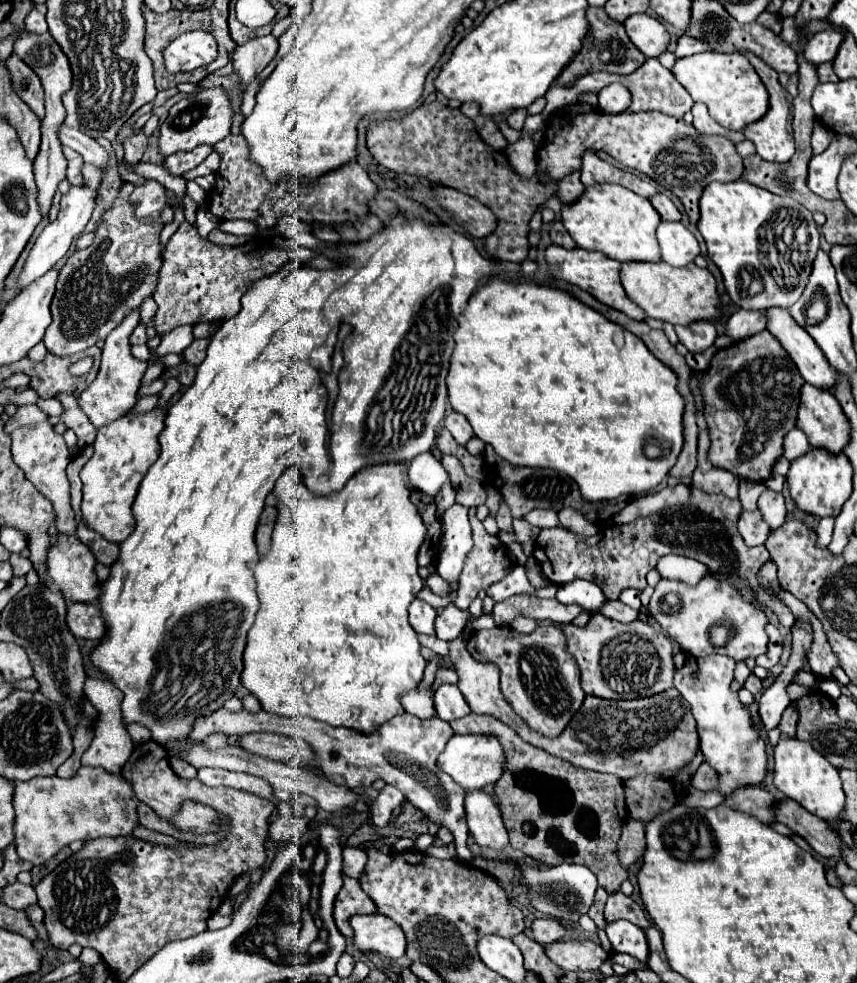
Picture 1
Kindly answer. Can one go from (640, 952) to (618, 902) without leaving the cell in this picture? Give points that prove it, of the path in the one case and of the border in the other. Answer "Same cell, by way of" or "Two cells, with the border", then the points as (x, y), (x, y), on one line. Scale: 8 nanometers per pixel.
Two cells, with the border (607, 921), (611, 923), (611, 921), (624, 919), (644, 930)

